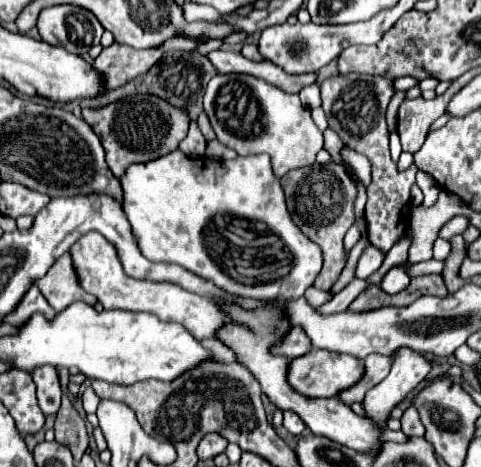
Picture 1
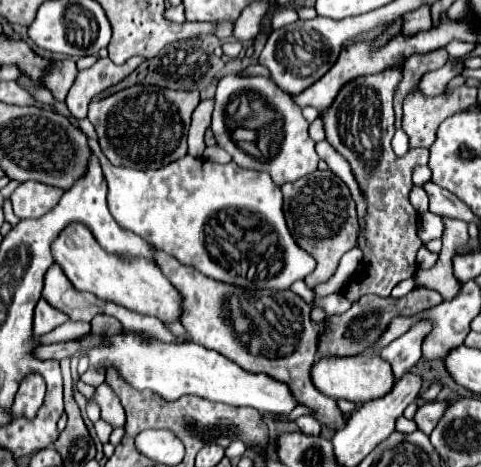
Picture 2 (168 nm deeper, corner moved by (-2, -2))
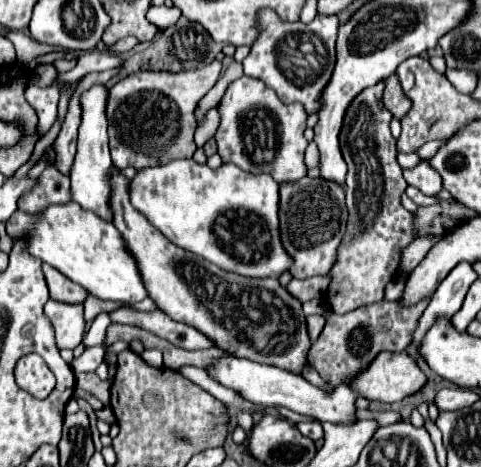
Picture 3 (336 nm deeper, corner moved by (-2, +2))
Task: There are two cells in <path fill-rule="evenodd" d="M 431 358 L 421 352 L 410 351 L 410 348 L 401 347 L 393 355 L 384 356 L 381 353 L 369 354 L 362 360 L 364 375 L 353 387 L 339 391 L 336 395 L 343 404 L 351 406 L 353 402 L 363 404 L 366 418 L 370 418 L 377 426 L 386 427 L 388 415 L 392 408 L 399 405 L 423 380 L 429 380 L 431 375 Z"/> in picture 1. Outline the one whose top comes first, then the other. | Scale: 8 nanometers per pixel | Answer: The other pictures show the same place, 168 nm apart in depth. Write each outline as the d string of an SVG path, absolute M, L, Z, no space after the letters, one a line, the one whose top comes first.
M401 347L395 351L392 355L392 368L387 377L365 395L362 404L366 418L370 418L377 426L386 427L391 409L399 405L423 380L429 380L431 376L427 376L431 372L429 360L431 360L429 356L422 355L421 352L410 351L410 348L407 347Z
M381 353L369 354L362 360L364 375L353 387L339 391L336 395L343 404L351 406L353 402L362 403L367 392L381 383L392 368L392 355L384 356Z

